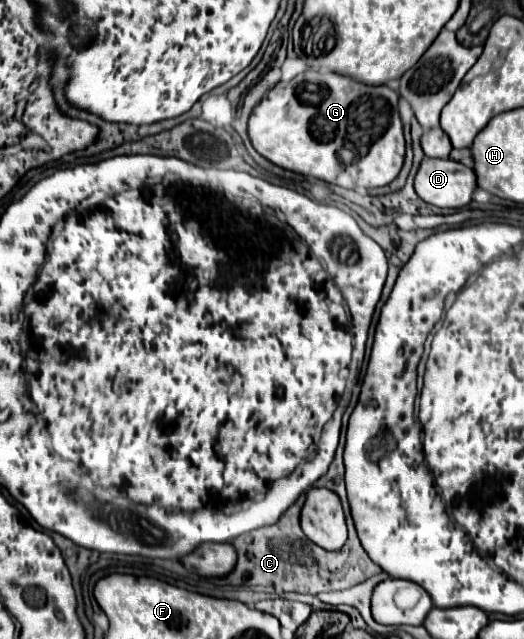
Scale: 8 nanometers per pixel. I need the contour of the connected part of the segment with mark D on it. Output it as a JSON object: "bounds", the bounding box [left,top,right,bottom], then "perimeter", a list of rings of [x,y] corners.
{"bounds":[414,157,474,207],"perimeter":[[[424,157],[414,177],[416,195],[436,207],[466,207],[472,201],[474,189],[474,171],[452,159]]]}

